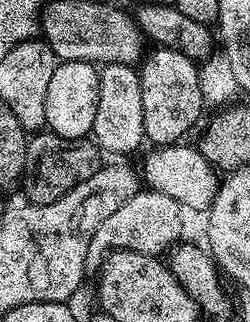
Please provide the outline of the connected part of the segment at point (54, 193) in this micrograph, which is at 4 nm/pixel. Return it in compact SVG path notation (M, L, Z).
M42 129L28 140L26 145L26 169L20 180L20 190L25 190L25 195L34 207L42 207L59 197L63 197L75 185L87 181L103 166L102 152L96 142L84 139L68 139L59 137L54 131Z

